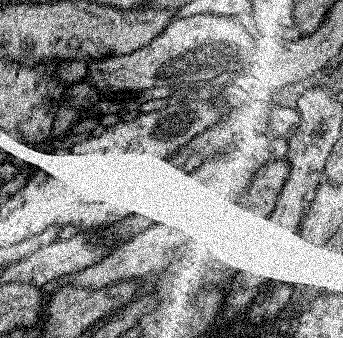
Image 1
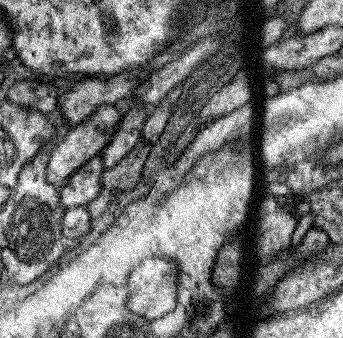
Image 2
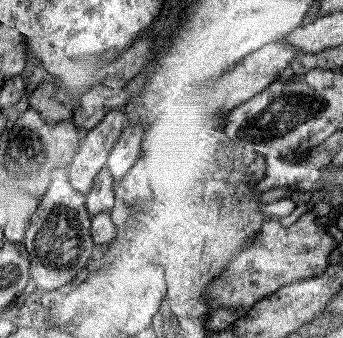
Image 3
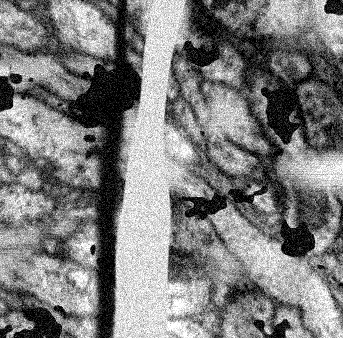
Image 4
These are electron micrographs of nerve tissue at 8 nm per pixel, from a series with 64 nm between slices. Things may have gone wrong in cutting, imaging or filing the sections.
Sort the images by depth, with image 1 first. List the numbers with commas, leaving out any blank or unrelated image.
1, 4, 2, 3

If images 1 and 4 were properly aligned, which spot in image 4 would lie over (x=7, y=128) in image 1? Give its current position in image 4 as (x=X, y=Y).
(x=6, y=199)

